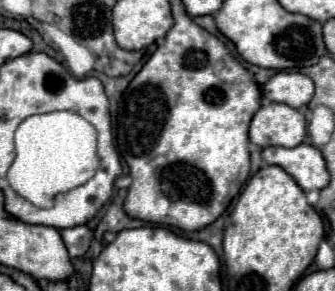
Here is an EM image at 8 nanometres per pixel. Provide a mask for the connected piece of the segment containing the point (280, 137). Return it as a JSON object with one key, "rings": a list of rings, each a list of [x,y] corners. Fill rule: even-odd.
{"rings":[[[266,104],[250,122],[250,142],[268,148],[284,146],[294,148],[306,138],[306,118],[302,112],[288,104]]]}

